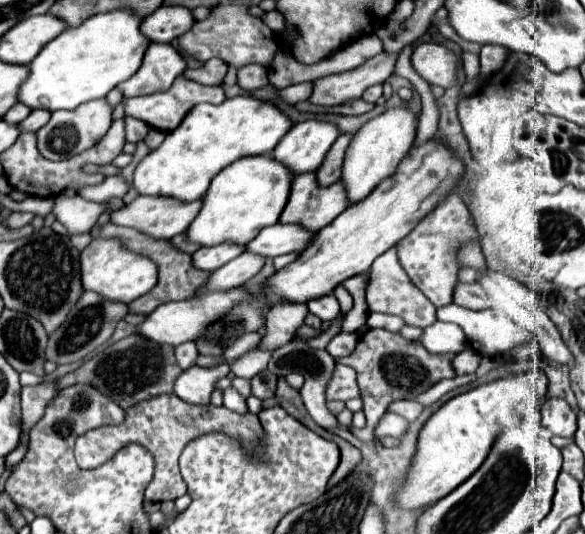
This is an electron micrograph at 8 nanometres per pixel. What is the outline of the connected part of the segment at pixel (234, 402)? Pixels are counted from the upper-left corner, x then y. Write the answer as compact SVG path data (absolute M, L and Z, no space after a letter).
M226 388L224 390L224 406L228 410L232 410L232 412L238 412L238 414L246 414L248 412L246 400L234 388Z

